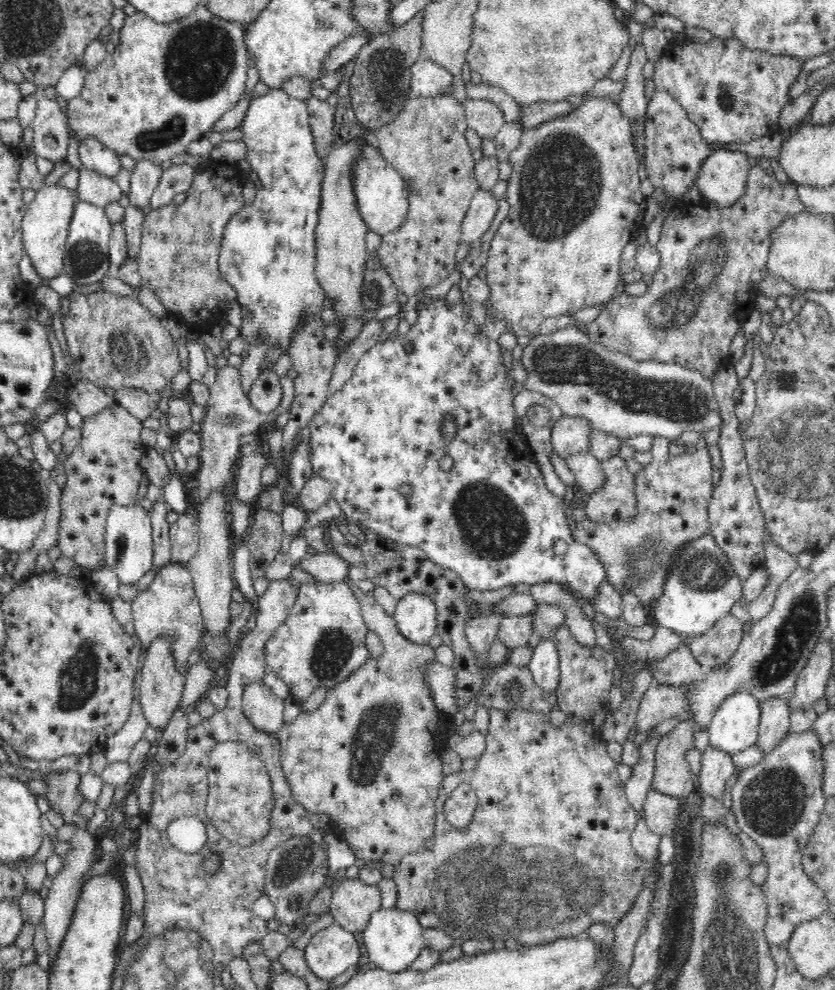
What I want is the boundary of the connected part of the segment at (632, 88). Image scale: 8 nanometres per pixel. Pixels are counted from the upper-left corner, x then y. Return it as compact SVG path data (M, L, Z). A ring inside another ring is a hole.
M637 45L632 52L628 74L623 78L623 89L619 92L619 107L630 125L634 120L643 122L648 100L644 95L646 81L644 81L644 67L647 56L643 45Z

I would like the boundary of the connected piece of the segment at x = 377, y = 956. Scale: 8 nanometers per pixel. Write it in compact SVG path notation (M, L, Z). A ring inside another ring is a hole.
M398 908L374 912L363 931L361 944L366 945L370 961L388 972L402 972L411 968L421 951L426 948L423 927L416 914Z

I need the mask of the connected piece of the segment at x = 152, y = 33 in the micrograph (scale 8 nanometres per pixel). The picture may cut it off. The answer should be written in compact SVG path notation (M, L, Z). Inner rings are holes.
M200 4L188 16L166 24L136 10L135 14L126 15L119 38L122 44L114 54L107 54L102 64L88 72L82 92L66 100L68 134L75 134L79 144L84 139L98 139L118 155L128 154L136 160L148 159L166 166L172 156L186 151L190 142L210 132L244 94L249 70L245 29L242 23L216 17L206 5Z

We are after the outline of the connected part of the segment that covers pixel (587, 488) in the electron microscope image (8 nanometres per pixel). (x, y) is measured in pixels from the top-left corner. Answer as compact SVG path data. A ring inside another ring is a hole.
M590 450L570 454L568 457L565 462L574 474L575 482L588 497L592 496L594 490L605 484L605 475L602 472L601 464Z

